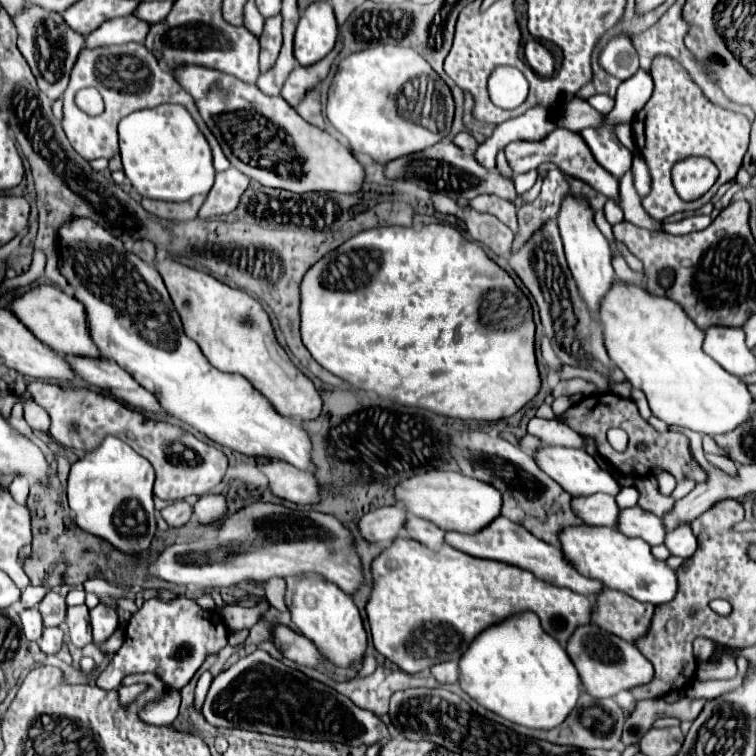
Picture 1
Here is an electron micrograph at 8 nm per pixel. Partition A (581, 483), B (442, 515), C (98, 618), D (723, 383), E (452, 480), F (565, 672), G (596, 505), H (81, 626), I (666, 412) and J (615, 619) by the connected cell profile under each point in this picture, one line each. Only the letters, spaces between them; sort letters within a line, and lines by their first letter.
A
B E
C
D I
F
G
H
J

